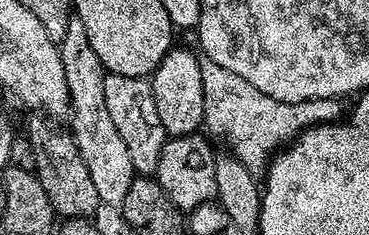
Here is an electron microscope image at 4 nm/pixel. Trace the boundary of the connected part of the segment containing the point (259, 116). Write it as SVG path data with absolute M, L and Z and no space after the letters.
M205 59L201 61L203 81L204 128L214 138L225 141L224 148L239 159L249 170L261 171L273 154L284 150L290 143L314 127L328 126L342 116L342 102L335 98L311 99L309 102L285 103L255 91L247 79L219 67L219 63Z

